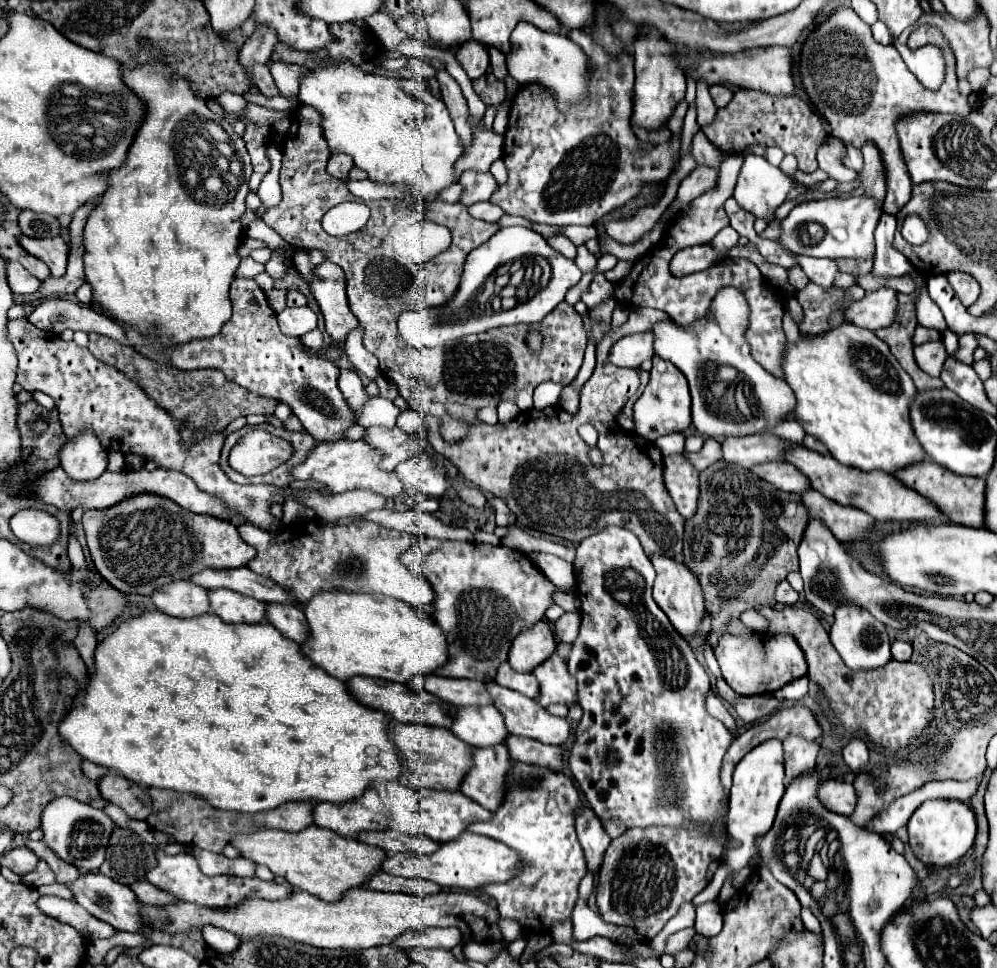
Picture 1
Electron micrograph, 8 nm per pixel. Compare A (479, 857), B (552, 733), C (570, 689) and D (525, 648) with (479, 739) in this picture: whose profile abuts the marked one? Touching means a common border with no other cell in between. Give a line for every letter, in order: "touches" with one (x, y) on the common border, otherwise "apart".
A: apart
B: touches (503, 717)
C: apart
D: apart

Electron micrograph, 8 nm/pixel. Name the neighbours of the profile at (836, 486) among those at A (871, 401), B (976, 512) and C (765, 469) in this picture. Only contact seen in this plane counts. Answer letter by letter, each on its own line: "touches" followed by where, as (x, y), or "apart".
A: touches (859, 468)
B: touches (923, 496)
C: touches (800, 471)

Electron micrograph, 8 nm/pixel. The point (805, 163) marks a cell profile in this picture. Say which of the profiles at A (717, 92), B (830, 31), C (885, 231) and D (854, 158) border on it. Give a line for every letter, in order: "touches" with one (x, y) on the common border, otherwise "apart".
A: touches (728, 103)
B: touches (819, 113)
C: apart
D: apart

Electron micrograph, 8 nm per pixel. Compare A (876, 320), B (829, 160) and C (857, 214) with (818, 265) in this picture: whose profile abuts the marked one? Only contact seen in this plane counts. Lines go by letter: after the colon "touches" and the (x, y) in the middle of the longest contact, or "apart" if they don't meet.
A: apart
B: apart
C: touches (815, 256)

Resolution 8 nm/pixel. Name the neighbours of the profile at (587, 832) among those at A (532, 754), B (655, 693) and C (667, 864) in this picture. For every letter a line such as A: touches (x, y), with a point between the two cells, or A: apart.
A: apart
B: touches (594, 811)
C: touches (603, 858)

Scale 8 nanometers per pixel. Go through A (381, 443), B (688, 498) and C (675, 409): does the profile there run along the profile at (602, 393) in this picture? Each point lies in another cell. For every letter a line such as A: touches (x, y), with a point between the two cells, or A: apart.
A: touches (428, 432)
B: touches (669, 492)
C: touches (643, 436)

